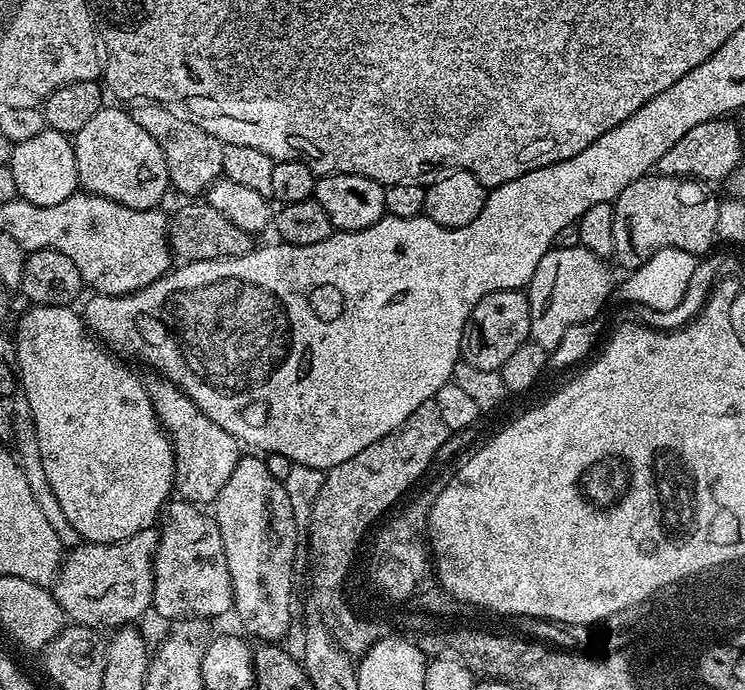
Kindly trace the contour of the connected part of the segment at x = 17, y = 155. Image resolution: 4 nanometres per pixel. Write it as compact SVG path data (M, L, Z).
M47 126L38 134L26 138L26 142L13 144L10 167L17 197L34 206L58 206L58 202L66 202L66 198L74 195L80 179L72 145L73 141L65 133Z

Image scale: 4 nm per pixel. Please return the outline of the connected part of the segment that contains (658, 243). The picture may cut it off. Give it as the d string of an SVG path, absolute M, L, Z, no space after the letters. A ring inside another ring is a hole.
M649 174L630 182L612 204L614 260L633 270L663 248L702 254L717 243L715 226L721 201L707 192L701 181L683 176Z

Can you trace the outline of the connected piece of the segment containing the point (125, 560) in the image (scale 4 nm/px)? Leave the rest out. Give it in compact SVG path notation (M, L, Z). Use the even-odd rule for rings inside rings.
M155 527L144 528L125 540L109 544L81 542L63 557L50 591L65 617L72 624L97 630L115 630L136 622L136 619L152 608L154 574L152 559L160 541Z

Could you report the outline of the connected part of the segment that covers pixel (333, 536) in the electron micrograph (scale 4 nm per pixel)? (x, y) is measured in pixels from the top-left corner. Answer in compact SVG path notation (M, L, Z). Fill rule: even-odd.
M435 399L425 402L402 422L390 434L378 438L378 442L370 442L366 450L354 454L354 458L346 458L346 462L338 462L338 466L327 469L323 473L324 481L316 492L316 501L312 504L312 548L316 551L315 567L322 570L323 580L333 581L344 573L348 557L352 555L353 544L360 536L361 528L368 524L378 512L386 509L395 500L400 500L423 477L424 471L433 466L439 447L449 438L446 422L442 422L442 413L438 411Z

